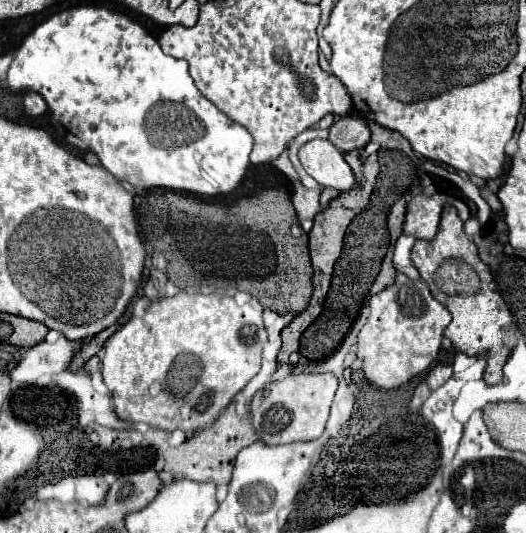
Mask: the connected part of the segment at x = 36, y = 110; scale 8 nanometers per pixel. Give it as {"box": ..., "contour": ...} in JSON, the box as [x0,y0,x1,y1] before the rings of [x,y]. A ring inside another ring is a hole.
{"box":[24,91,46,117],"contour":[[[26,91],[26,93],[24,93],[24,111],[26,111],[28,115],[32,115],[32,117],[42,115],[42,113],[46,111],[44,97],[42,97],[40,93],[36,93],[36,91]]]}

